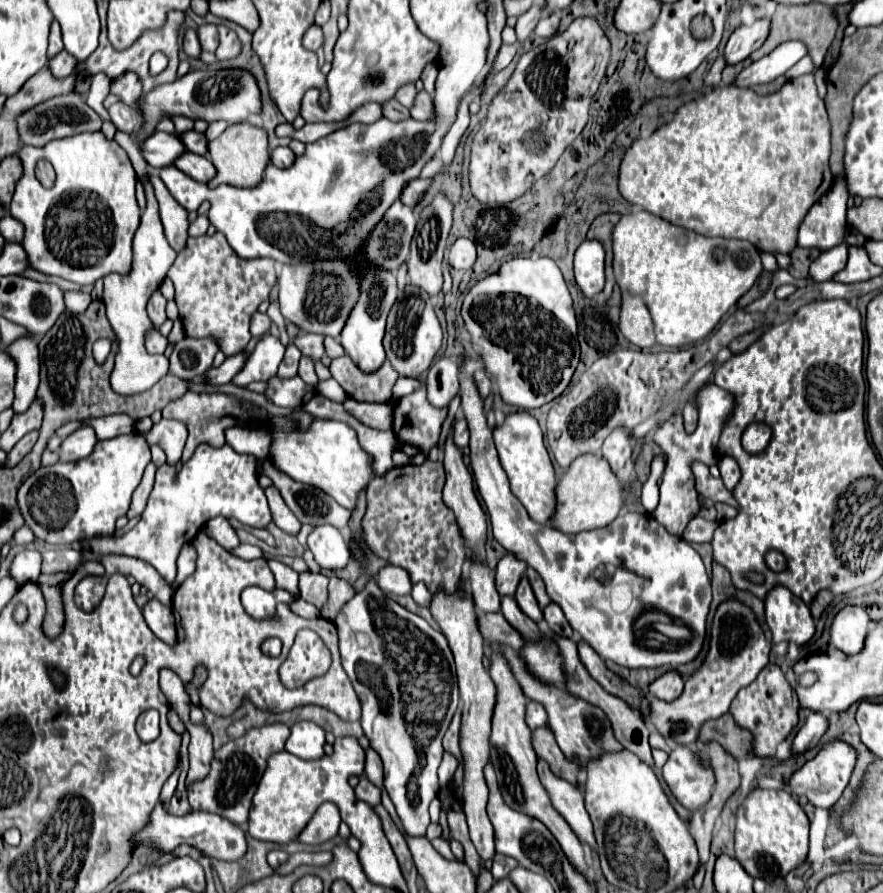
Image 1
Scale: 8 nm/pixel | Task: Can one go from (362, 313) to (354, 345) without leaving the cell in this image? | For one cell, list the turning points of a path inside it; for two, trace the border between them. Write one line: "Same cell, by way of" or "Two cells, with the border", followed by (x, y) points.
Same cell, by way of (353, 329)

